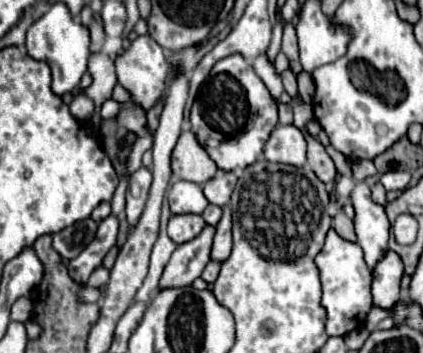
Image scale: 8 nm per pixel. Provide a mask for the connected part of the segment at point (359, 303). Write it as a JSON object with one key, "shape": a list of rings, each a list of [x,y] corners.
{"shape":[[[330,229],[322,251],[316,255],[316,265],[320,269],[320,279],[322,279],[322,305],[328,313],[326,333],[342,337],[362,327],[368,311],[372,309],[372,293],[370,293],[372,271],[364,261],[362,247],[358,247],[358,243],[350,243],[338,237],[338,233]]]}

